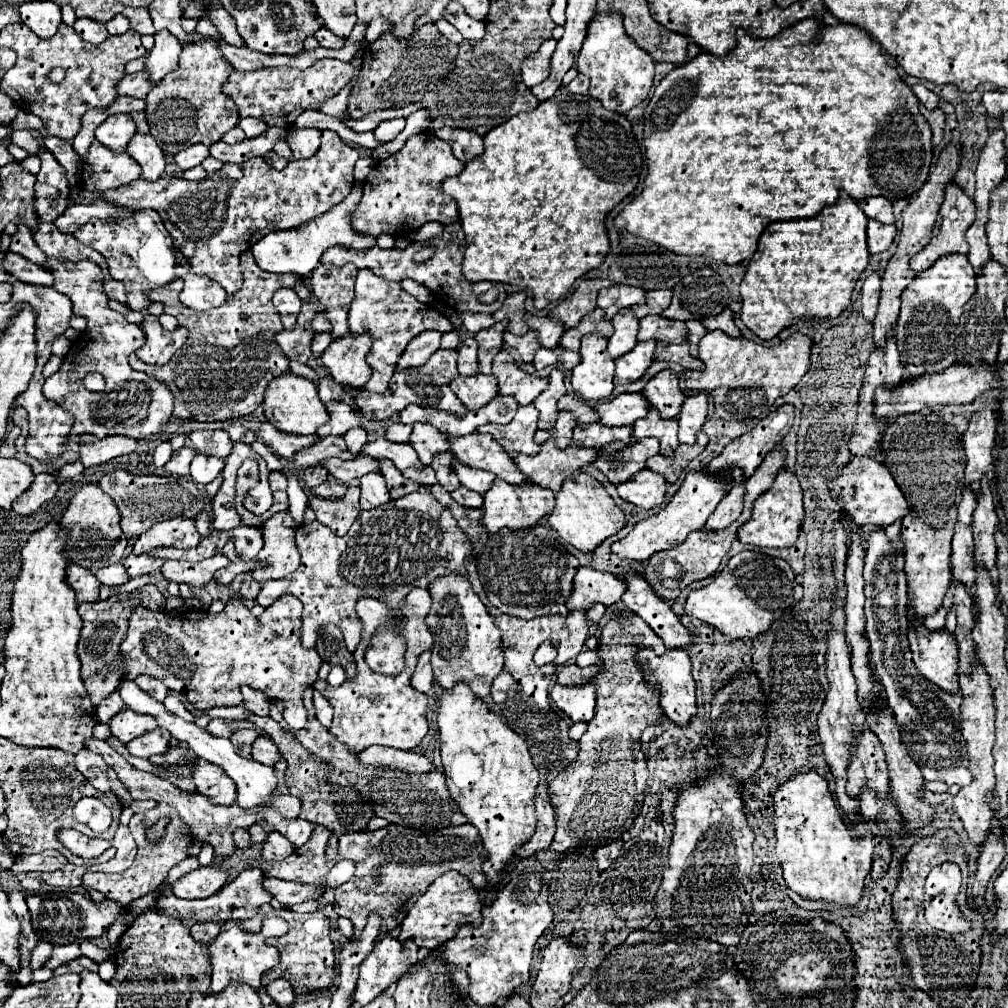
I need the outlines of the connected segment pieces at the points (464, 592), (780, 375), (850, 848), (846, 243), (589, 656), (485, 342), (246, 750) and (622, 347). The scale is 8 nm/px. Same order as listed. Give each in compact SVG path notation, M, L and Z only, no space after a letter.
M459 574L435 578L429 586L429 594L433 604L425 624L433 632L431 664L439 684L443 688L453 688L457 682L465 682L479 698L489 696L491 684L503 668L501 630L495 626L485 604L473 592L467 578L461 578Z
M713 330L707 332L701 338L699 344L699 360L705 364L703 370L687 370L685 372L685 386L691 390L705 390L709 392L709 396L713 398L715 404L715 414L723 420L731 420L733 418L733 406L739 406L745 410L745 418L765 418L771 412L773 402L779 396L785 396L789 390L793 390L799 380L807 374L809 370L809 358L811 358L811 338L803 336L799 332L795 332L789 340L781 342L779 346L761 346L757 342L745 340L745 338L729 338L725 332L721 330Z
M801 772L789 780L785 780L779 790L777 798L785 802L785 810L777 814L777 848L775 854L781 860L783 866L783 878L787 886L797 892L805 900L821 900L821 902L831 902L839 904L843 908L855 906L861 900L863 894L863 880L871 872L873 864L873 838L853 838L849 826L845 824L839 808L833 804L831 792L827 790L827 780L819 776L817 772Z
M841 192L833 206L813 218L773 222L741 282L741 320L761 340L775 338L797 318L837 318L851 302L851 292L867 268L867 218L849 194Z
M587 650L587 652L582 652L577 656L575 664L580 668L584 668L597 664L597 660L599 660L597 650Z
M497 322L495 326L475 334L475 340L479 344L479 368L481 368L481 374L491 374L493 358L503 348L505 326L507 326L505 322Z
M235 730L229 736L229 740L233 742L235 750L239 754L243 754L243 758L252 759L251 744L253 744L253 738L257 738L257 736L259 736L259 732L255 732L255 730Z
M623 308L613 318L615 334L609 338L609 354L613 358L619 358L635 348L637 344L637 330L639 330L639 318L633 314L631 308Z

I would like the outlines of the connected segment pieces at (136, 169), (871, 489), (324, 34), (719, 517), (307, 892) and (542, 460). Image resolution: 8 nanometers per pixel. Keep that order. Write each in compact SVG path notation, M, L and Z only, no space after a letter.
M93 140L89 154L83 162L83 188L91 192L103 192L111 188L125 186L141 176L141 166L133 162L133 158L123 152L111 152L109 148L101 146L97 140Z
M853 456L843 466L841 474L829 482L829 490L831 490L831 498L839 502L841 510L849 520L853 520L855 526L865 526L865 524L889 526L895 520L909 514L909 504L905 502L899 486L893 482L889 470L881 462L869 456L861 456L861 458Z
M325 26L315 34L315 38L317 38L319 46L323 46L323 48L343 48L343 46L345 46L345 40L339 38L339 36L335 36L335 34L333 34L331 30L327 30Z
M739 484L735 486L721 502L719 506L715 508L715 512L709 516L707 524L705 524L705 532L717 532L717 530L723 530L727 528L733 520L739 518L741 510L743 510L743 490L745 490L745 484Z
M265 878L263 886L273 894L273 898L277 898L285 906L293 906L293 904L307 902L307 900L319 900L323 896L321 886L307 886L307 884L299 884L299 882Z
M553 440L541 444L541 454L525 456L517 454L515 464L517 468L531 478L533 484L551 488L557 492L567 478L575 478L585 466L597 460L597 450L581 448L581 446L567 446L557 448Z

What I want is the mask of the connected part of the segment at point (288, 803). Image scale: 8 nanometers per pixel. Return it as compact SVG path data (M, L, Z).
M277 794L269 806L277 808L287 818L295 818L301 814L301 802L297 796L291 796L291 794Z

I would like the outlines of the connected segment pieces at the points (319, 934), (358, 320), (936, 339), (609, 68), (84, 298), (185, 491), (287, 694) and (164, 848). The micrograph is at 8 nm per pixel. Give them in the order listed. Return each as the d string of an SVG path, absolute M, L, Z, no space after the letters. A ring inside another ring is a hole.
M281 908L277 914L289 922L291 930L283 938L269 938L269 944L279 950L281 960L261 982L269 984L271 980L285 978L291 982L295 994L329 990L335 980L335 946L329 938L329 924L325 922L325 916L321 912L299 914L289 908Z
M361 270L355 284L355 300L349 306L349 332L351 334L367 334L373 340L373 346L367 354L367 364L373 370L371 380L367 382L365 390L369 392L385 392L389 388L389 382L397 358L405 352L405 346L421 332L425 330L439 330L439 332L451 332L453 326L445 316L441 316L439 310L431 308L429 304L421 304L417 298L407 294L399 282L389 282L385 278L379 278L371 274L369 270Z
M947 254L929 270L917 274L903 290L901 314L897 320L897 340L907 376L941 372L955 364L955 328L965 302L975 294L975 270L963 254Z
M593 14L589 20L587 38L577 58L577 70L591 78L589 94L607 110L625 114L641 104L653 86L653 64L653 58L649 58L649 54L645 54L645 50L641 50L625 34L621 14Z
M47 258L43 266L55 276L53 288L69 296L73 304L73 314L83 316L87 320L87 328L83 330L83 336L81 336L81 348L77 340L73 350L63 358L61 368L53 376L49 376L43 386L43 394L47 400L57 402L61 408L65 408L75 416L75 426L67 442L69 444L67 452L59 460L51 464L43 464L27 456L25 452L27 420L21 420L21 414L19 414L21 408L15 408L13 422L15 426L21 428L21 438L15 440L15 448L17 448L15 458L31 466L33 474L47 472L57 476L57 470L61 470L61 466L79 460L79 446L73 446L73 436L83 436L83 434L93 434L97 438L129 436L129 438L141 440L141 438L149 438L153 434L163 432L163 426L167 424L173 412L173 396L163 384L155 382L151 376L143 372L135 372L129 366L127 358L131 352L139 350L145 344L145 332L137 324L129 324L123 314L109 308L107 296L103 292L101 268L91 260L69 262L69 260L57 260L57 258ZM89 372L99 372L105 376L107 384L103 392L89 392L83 386L83 378Z
M113 470L101 478L99 486L117 504L121 512L121 530L125 532L127 538L139 538L153 524L167 518L175 518L175 516L195 518L207 504L207 498L195 488L195 482L191 482L189 478L133 476L125 470Z
M283 594L261 616L253 616L239 598L229 600L219 614L191 610L183 618L137 606L129 620L127 638L121 644L121 656L125 660L123 674L127 680L135 680L139 674L151 674L169 690L183 694L199 712L215 706L241 704L239 690L247 684L263 692L269 700L283 700L285 722L291 728L303 728L307 724L303 690L317 680L321 658L315 650L301 646L301 610L303 604L291 594Z
M164 803L163 806L155 806L153 810L141 812L141 814L133 814L133 818L131 818L131 822L129 822L129 830L131 830L131 834L133 834L133 838L135 838L135 842L137 842L137 848L139 848L139 852L137 852L135 862L131 864L131 868L125 870L125 872L121 872L121 874L85 872L85 876L83 876L83 886L95 888L95 890L99 890L105 898L115 900L115 902L121 902L121 904L129 904L129 902L133 902L133 900L137 900L137 898L141 898L141 896L157 890L159 884L161 884L161 880L167 876L167 872L169 872L175 864L179 864L181 860L187 858L187 848L189 848L189 844L193 842L191 828L177 816L177 810L175 808ZM159 818L169 818L169 823L166 827L167 836L165 836L161 842L151 844L151 842L147 842L147 838L145 838L145 830L147 830L149 826L153 826ZM169 827L178 828L178 830L181 828L181 830L183 830L183 832L179 832L181 836L177 836L175 832L169 832Z

